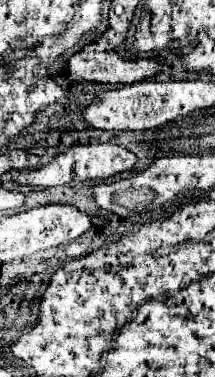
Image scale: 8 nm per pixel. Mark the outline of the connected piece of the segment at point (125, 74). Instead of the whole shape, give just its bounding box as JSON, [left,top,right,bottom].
[65,46,161,84]

